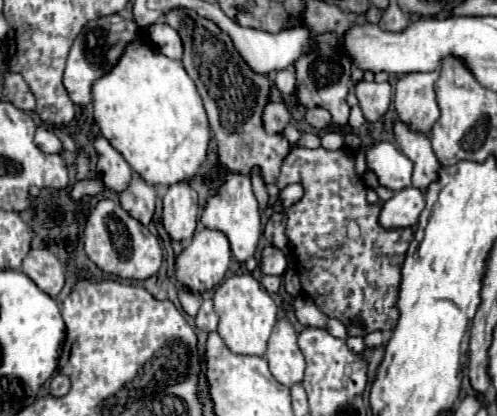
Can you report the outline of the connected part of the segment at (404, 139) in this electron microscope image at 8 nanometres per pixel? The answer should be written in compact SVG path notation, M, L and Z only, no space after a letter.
M401 120L395 122L395 138L403 150L403 154L413 162L413 186L425 192L433 180L437 180L437 172L441 168L437 156L431 150L431 140L423 134L411 132L407 124Z

